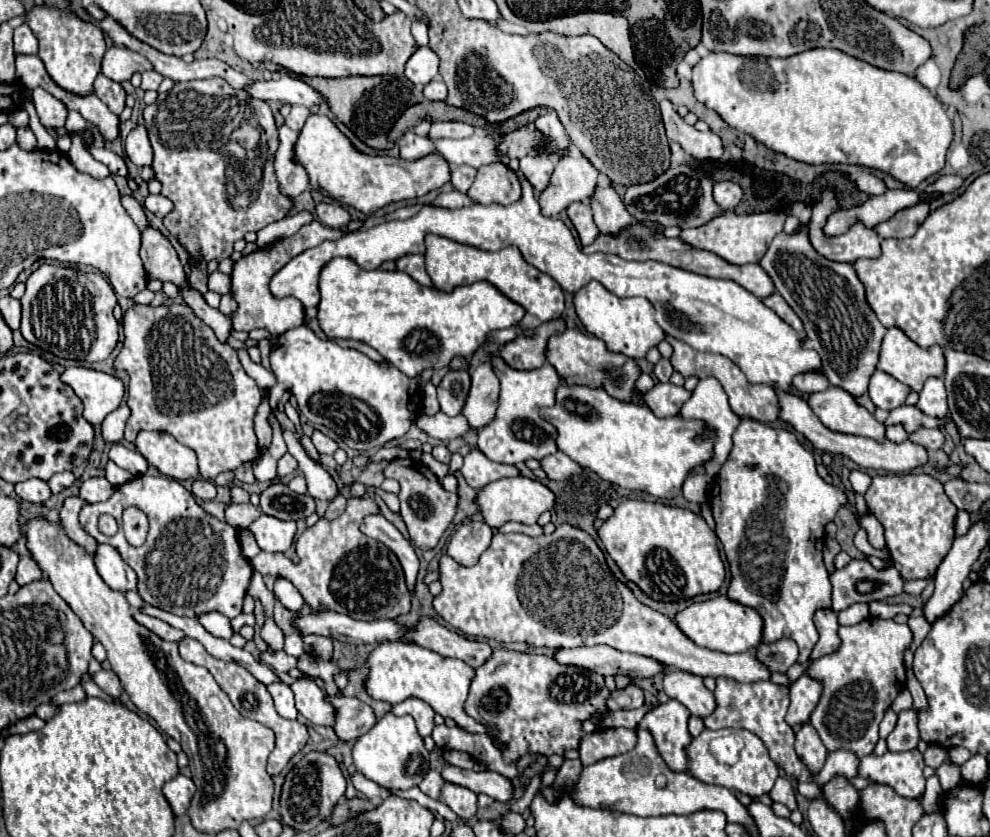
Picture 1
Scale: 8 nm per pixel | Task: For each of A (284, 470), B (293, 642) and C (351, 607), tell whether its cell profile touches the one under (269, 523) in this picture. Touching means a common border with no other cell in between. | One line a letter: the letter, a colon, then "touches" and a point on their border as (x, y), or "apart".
A: apart
B: apart
C: touches (272, 551)

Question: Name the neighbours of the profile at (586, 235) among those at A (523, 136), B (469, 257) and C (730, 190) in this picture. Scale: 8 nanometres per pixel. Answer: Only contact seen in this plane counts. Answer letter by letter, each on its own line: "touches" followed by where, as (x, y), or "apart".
A: apart
B: apart
C: apart

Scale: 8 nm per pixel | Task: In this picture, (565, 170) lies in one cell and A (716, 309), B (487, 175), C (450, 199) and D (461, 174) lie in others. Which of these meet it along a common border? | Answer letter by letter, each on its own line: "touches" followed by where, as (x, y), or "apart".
A: touches (542, 212)
B: apart
C: apart
D: apart

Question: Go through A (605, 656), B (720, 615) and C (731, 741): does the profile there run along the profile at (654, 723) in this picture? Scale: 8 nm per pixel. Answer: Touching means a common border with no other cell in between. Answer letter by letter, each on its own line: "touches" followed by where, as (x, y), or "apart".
A: apart
B: apart
C: touches (686, 753)

